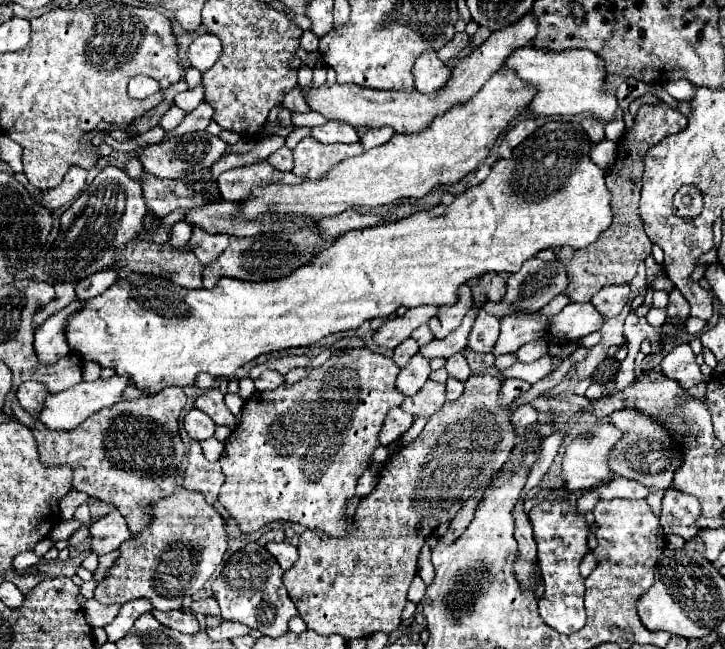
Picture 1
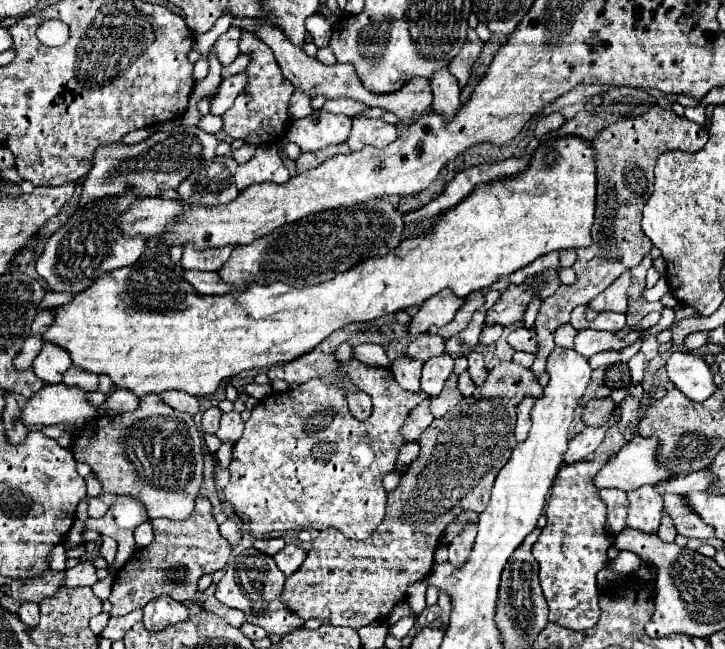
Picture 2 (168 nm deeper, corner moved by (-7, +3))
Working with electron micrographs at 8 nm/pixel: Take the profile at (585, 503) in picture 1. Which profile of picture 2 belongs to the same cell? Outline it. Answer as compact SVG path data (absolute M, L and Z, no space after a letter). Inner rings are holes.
M601 489L601 497L607 503L607 511L609 511L607 531L613 536L617 535L627 527L627 523L625 523L627 509L629 509L627 493L619 491L619 489Z

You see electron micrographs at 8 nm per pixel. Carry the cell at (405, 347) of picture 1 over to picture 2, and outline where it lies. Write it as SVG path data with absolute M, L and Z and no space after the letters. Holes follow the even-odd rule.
M397 359L393 361L393 375L395 375L395 381L407 389L407 391L421 391L421 385L419 385L419 377L421 377L421 367L423 363L415 361L415 359Z

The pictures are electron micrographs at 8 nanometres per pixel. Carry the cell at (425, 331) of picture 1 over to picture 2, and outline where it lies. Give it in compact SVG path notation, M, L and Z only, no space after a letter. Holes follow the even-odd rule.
M423 333L423 335L419 335L419 337L407 347L405 357L409 357L409 359L419 359L419 361L425 363L427 359L441 355L443 349L445 349L445 339L443 339L443 337Z

